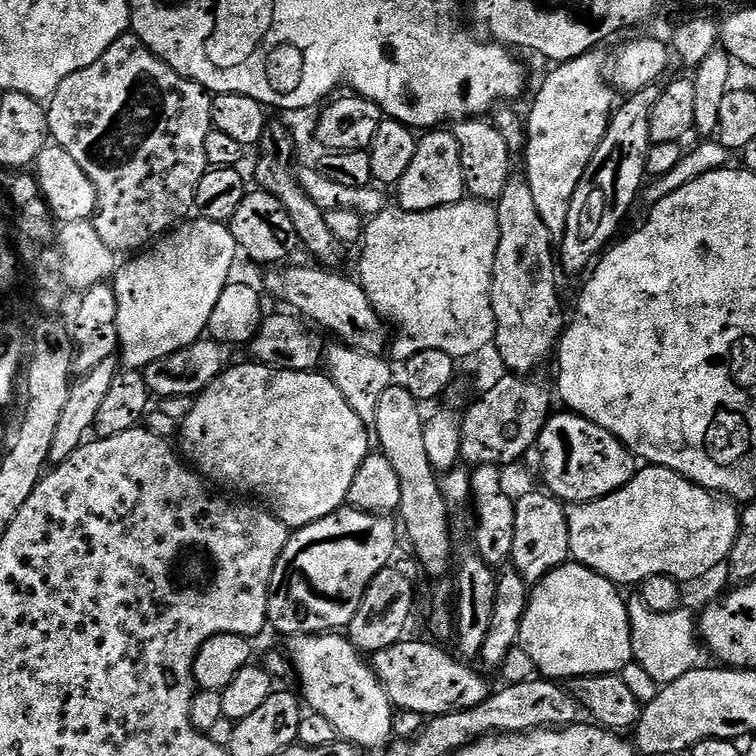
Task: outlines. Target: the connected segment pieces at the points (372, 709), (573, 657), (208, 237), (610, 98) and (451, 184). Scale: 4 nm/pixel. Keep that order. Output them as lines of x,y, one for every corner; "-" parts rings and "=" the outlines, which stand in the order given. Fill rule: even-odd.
317,634
314,636
293,636
287,641
286,655
291,660
294,676
300,679
299,695
311,711
322,714
322,718
334,726
341,741
355,744
358,748
383,749
393,739
391,728
394,707
383,682
374,673
371,663
348,641
344,634
=
575,562
543,576
528,597
518,643
534,658
537,673
548,678
620,674
634,660
628,605
620,592
611,580
=
199,218
189,219
160,237
147,250
133,255
119,265
114,273
117,296
117,338
119,355
124,355
123,367
128,370
143,370
150,362
166,358
207,333
210,314
218,303
225,287
230,283
228,275
232,263
238,257
236,239
228,224
219,224
=
593,50
573,60
557,63
553,67
556,69
541,82
528,116
526,112
526,147
522,153
524,164
528,167
526,179
535,205
538,206
538,214
553,238
563,236
566,230
566,218
570,214
574,190
582,182
602,138
608,133
608,124
618,107
618,93
606,75
606,60
604,64
602,53
603,51
=
428,130
417,139
414,159
395,185
395,203
404,212
425,212
459,204
465,199
464,175
462,174
462,150
452,130

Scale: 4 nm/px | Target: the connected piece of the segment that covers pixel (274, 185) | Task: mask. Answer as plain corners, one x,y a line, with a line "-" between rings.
276,122
269,123
264,130
264,139
258,145
258,151
260,151
260,161
256,164
255,187
268,192
274,198
278,198
278,202
282,202
286,214
290,214
290,222
294,222
299,247
305,248
316,259
313,261
317,265
329,270
339,269
341,267
339,264
344,260
346,245
338,242
334,234
330,234
330,228
324,221
324,213
318,206
314,206
314,202
310,202
310,198
300,188
297,165
292,165
292,140
288,137
287,126

